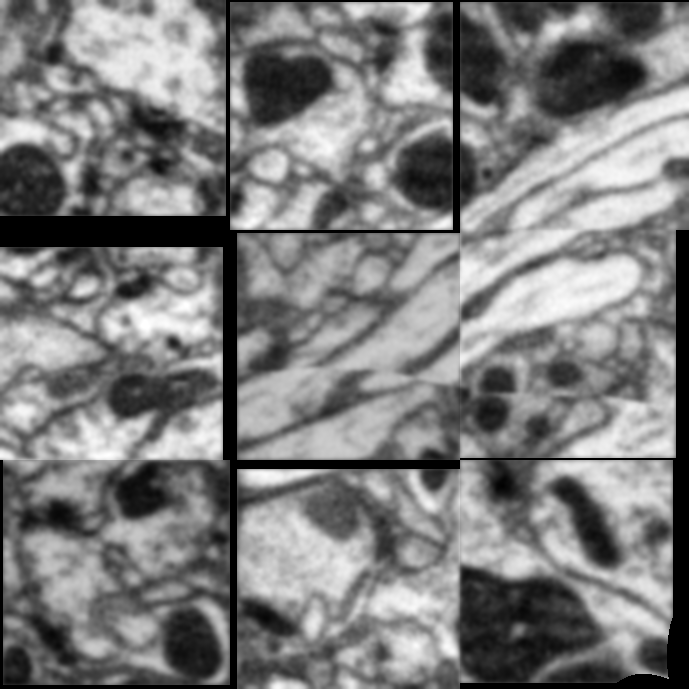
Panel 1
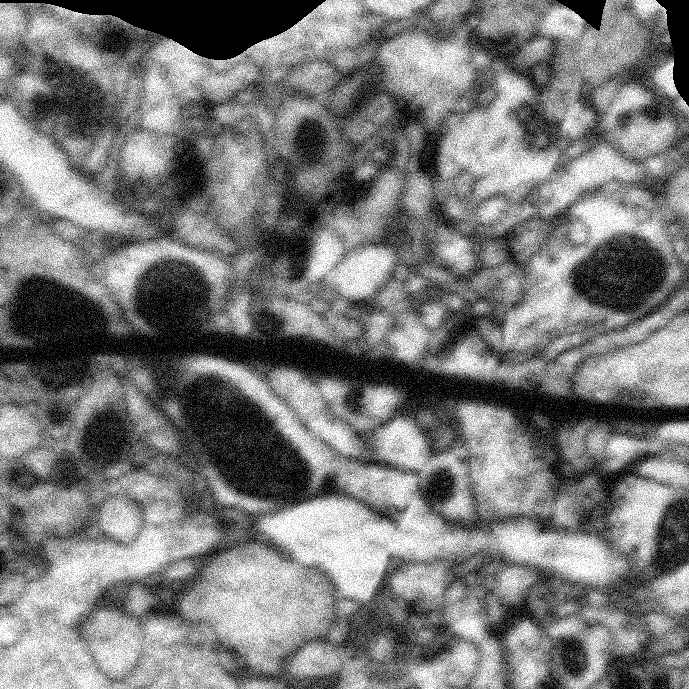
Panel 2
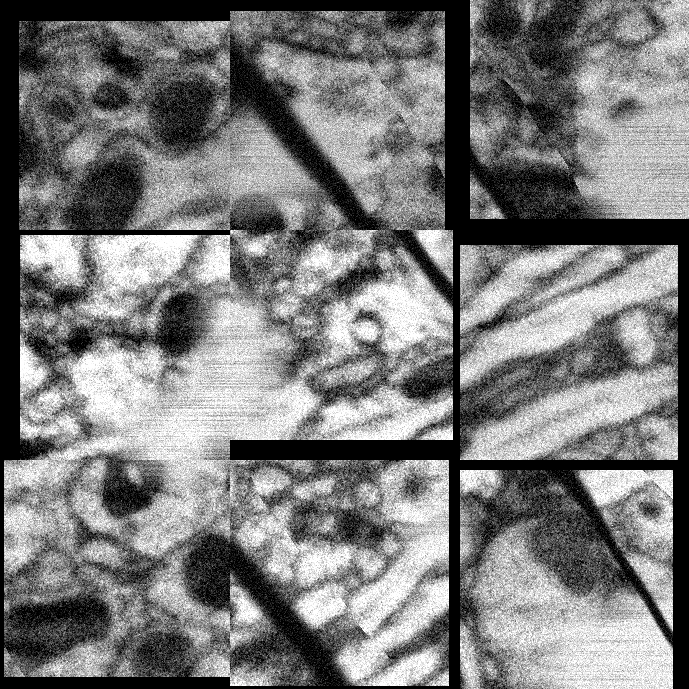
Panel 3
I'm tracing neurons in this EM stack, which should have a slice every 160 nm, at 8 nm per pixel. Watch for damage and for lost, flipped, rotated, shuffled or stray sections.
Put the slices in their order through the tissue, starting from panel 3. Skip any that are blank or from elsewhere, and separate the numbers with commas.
3, 1, 2

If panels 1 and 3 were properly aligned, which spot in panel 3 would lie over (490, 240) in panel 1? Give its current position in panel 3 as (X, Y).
(487, 342)

